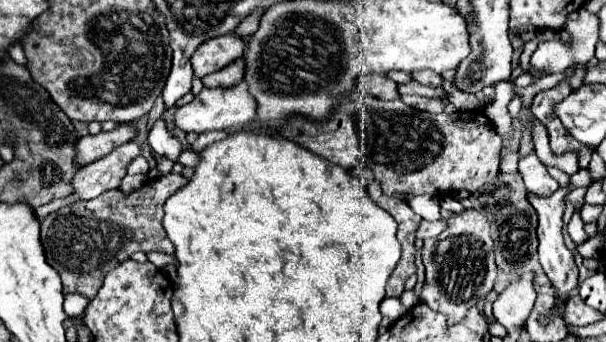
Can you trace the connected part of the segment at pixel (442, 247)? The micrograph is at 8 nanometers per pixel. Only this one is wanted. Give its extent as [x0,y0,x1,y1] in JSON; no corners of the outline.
[419,210,497,326]

